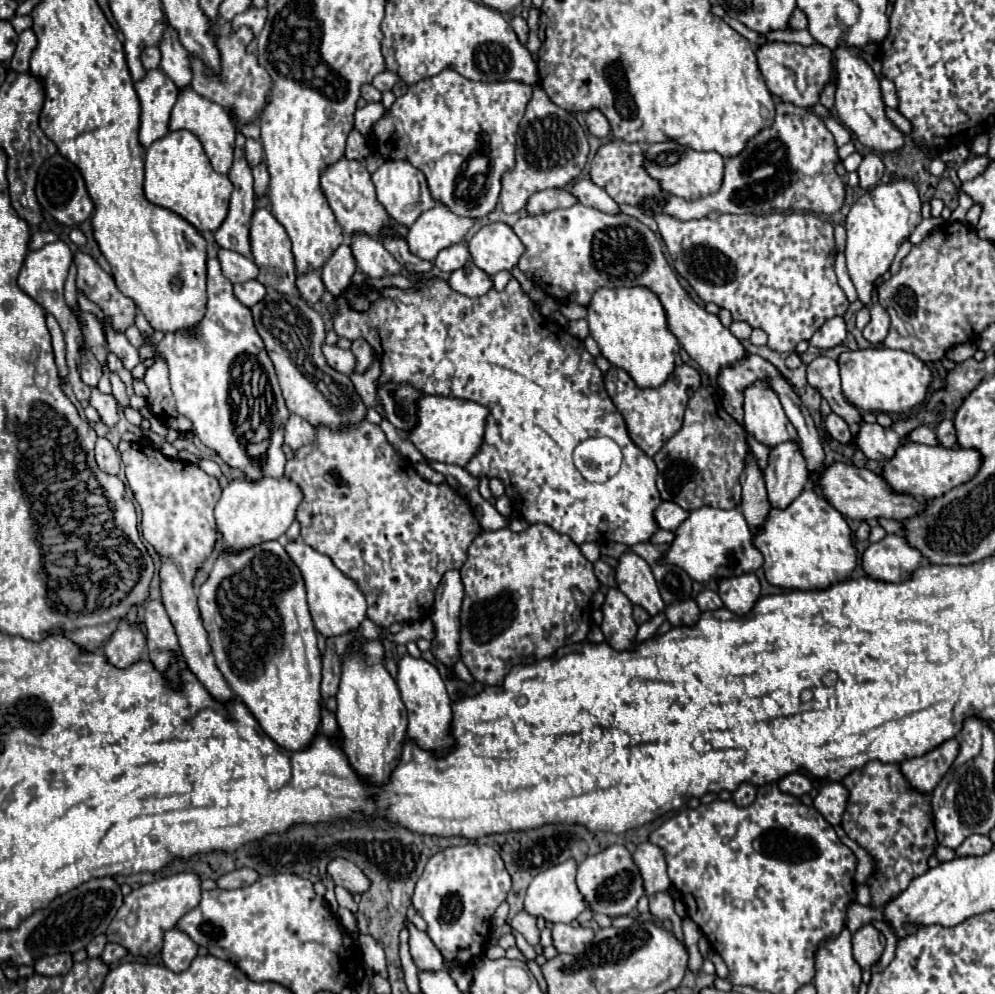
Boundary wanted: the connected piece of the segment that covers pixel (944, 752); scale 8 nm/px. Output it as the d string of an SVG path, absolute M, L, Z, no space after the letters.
M950 738L922 756L904 760L900 764L900 768L902 768L904 776L910 780L912 788L916 788L918 792L930 792L930 790L934 790L936 782L940 782L940 778L952 766L952 762L958 754L958 748L960 748L958 740Z

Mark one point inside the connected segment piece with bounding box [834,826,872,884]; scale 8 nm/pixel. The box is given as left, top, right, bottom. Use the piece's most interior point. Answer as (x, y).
(864, 867)

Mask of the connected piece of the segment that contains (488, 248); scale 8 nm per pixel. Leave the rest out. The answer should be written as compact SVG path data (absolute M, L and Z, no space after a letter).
M494 222L482 226L468 242L472 262L488 274L512 270L524 254L524 244L508 224Z

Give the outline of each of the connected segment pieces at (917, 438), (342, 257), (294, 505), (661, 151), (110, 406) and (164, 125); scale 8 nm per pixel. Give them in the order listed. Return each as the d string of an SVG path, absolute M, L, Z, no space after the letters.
M926 426L916 428L916 430L908 436L908 440L912 440L912 442L920 442L920 444L932 444L932 446L938 442L936 432L934 432L932 428L926 428Z
M340 244L322 268L322 278L324 278L326 290L332 292L334 296L340 296L350 286L356 270L358 270L358 266L352 256L350 244Z
M288 476L260 480L232 480L216 504L216 522L220 526L222 542L228 550L244 550L248 546L258 546L260 542L278 540L296 518L296 510L302 502L300 486Z
M674 140L666 142L656 142L656 144L646 144L646 162L644 168L652 178L664 186L674 196L696 200L704 198L708 194L714 194L722 186L722 174L724 174L724 160L718 152L698 152L688 146L682 146Z
M92 388L90 404L98 410L98 414L100 414L102 422L106 426L116 426L116 422L118 422L118 408L116 408L116 398L112 394L102 394L98 388Z
M158 68L148 70L142 80L134 82L134 88L142 104L140 142L148 148L156 138L162 138L168 132L170 112L176 104L178 88Z

